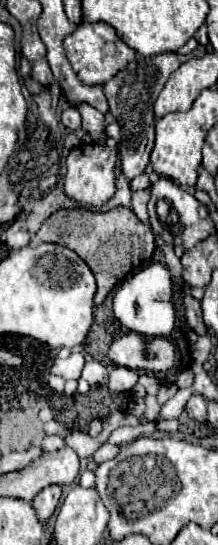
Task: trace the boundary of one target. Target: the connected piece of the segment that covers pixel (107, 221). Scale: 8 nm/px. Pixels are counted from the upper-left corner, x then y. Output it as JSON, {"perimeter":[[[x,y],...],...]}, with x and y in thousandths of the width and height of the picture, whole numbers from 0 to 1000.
{"perimeter":[[[339,382],[339,385],[266,385],[248,389],[193,418],[147,433],[138,451],[183,451],[202,444],[248,444],[275,451],[303,451],[321,459],[367,459],[367,473],[404,484],[422,495],[450,536],[431,547],[431,558],[459,561],[486,547],[486,539],[514,532],[514,525],[578,510],[578,503],[628,499],[651,492],[665,475],[642,475],[642,459],[697,457],[716,450],[697,422],[679,422],[596,382],[523,382],[505,389],[413,389],[394,382]]]}

